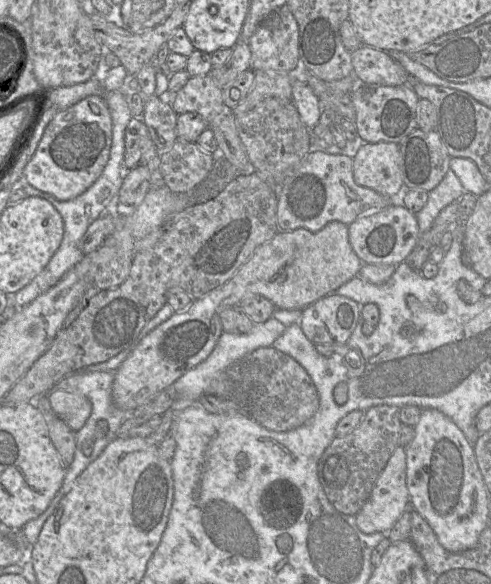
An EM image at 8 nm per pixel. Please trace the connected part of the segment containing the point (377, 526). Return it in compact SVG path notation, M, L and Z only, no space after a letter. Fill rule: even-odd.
M398 446L376 480L369 498L355 515L356 525L362 533L387 533L410 505L406 484L406 469L406 448Z

